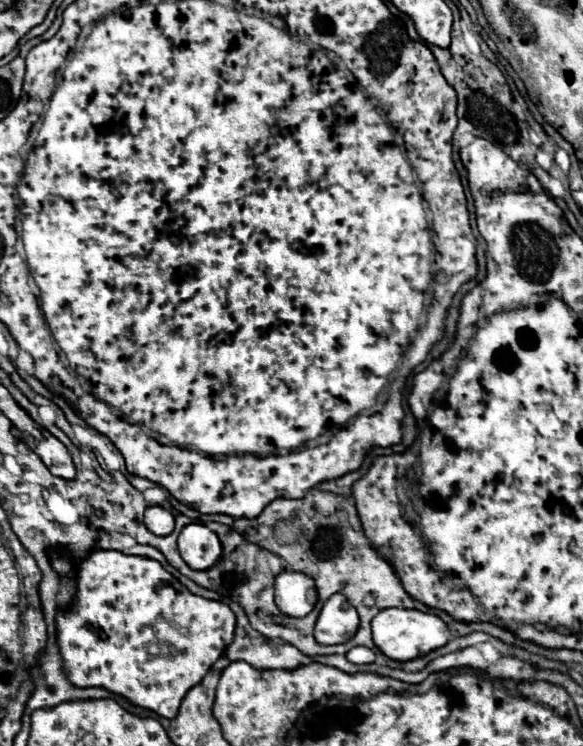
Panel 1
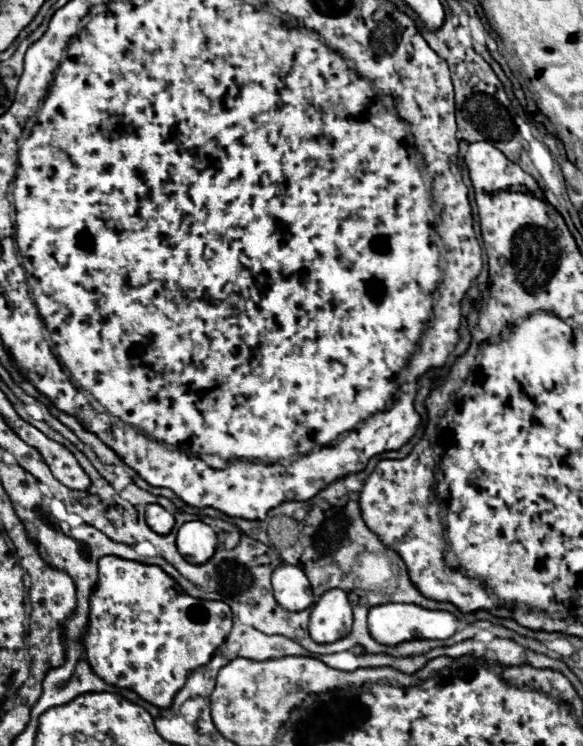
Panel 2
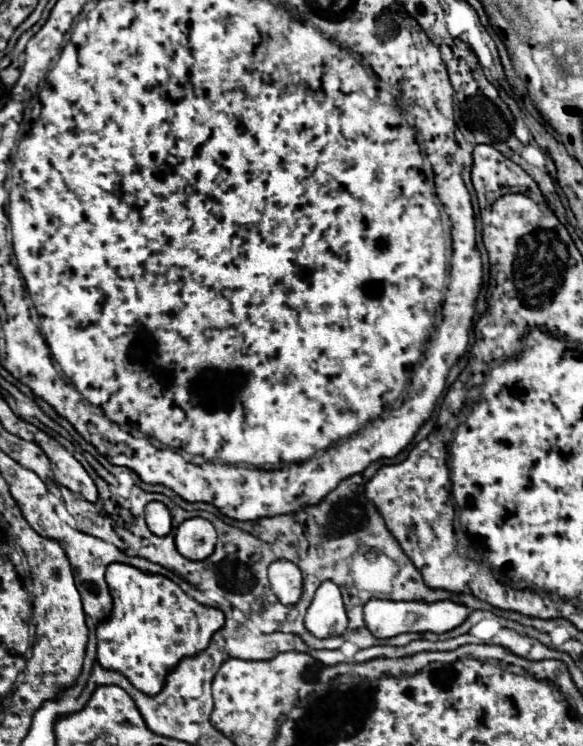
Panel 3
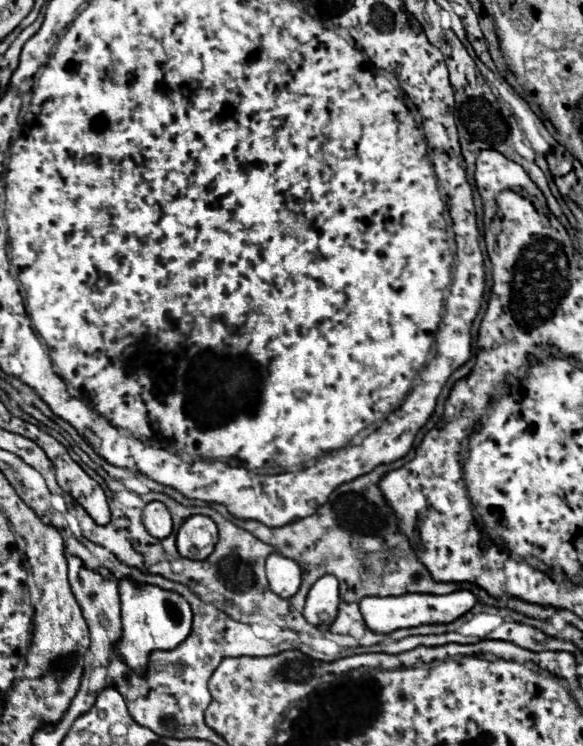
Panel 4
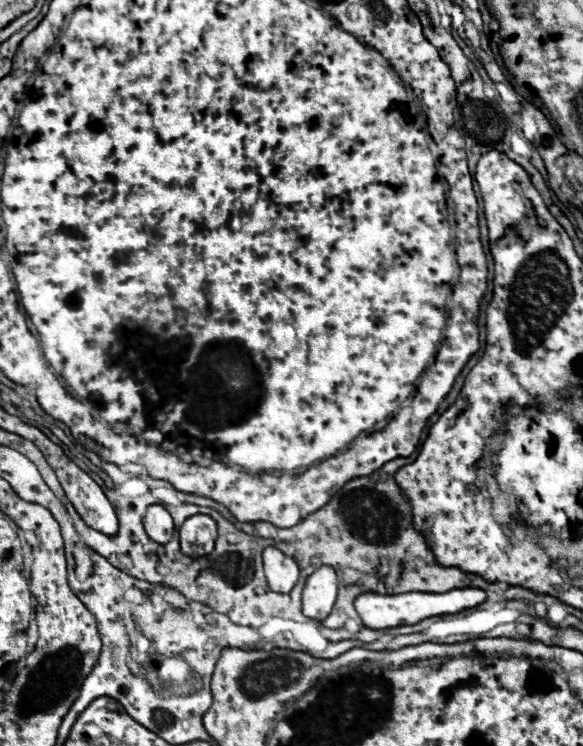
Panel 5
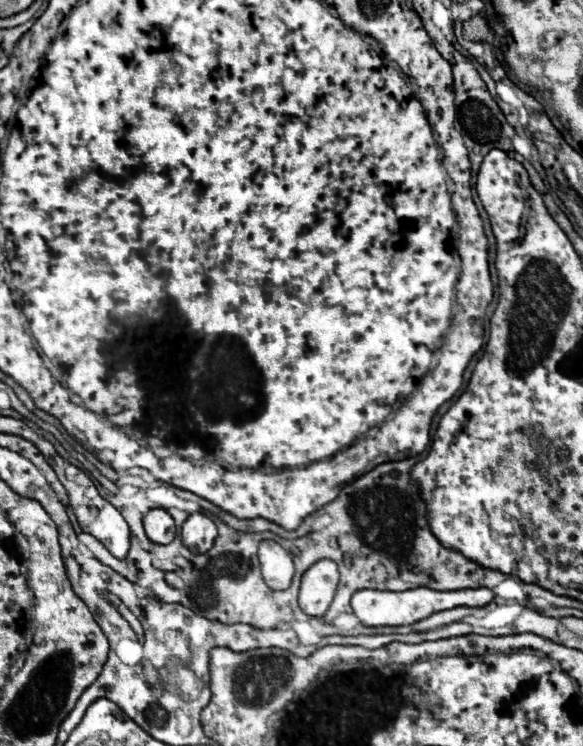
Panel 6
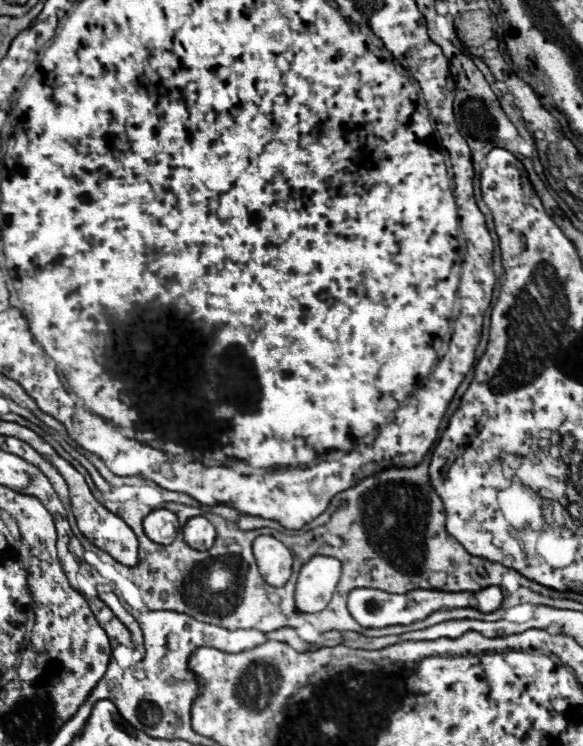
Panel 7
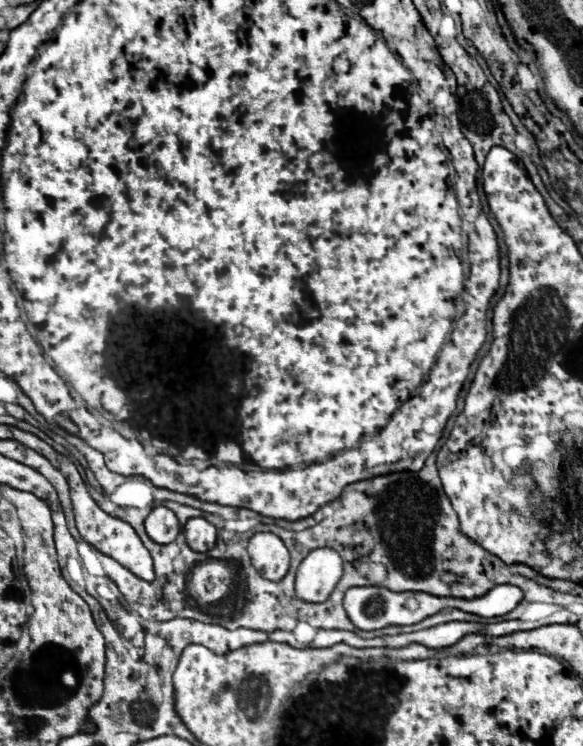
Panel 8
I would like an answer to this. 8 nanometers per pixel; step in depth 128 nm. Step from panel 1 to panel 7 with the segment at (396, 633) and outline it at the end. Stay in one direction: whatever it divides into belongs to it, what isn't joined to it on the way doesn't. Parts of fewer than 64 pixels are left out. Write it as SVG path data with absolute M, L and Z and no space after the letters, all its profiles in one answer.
M498 586L482 588L478 592L442 592L442 590L410 590L404 594L390 594L374 588L356 588L348 596L348 610L352 618L364 628L384 628L394 624L412 624L416 620L424 620L436 610L442 608L476 608L480 612L494 612L502 604L502 590Z

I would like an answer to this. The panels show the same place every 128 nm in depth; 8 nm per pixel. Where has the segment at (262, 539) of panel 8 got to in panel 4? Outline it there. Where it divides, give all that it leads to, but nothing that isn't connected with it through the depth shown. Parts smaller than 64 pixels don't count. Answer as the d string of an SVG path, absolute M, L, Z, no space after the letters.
M272 552L266 560L266 576L274 594L282 598L292 598L300 588L302 570L294 560Z

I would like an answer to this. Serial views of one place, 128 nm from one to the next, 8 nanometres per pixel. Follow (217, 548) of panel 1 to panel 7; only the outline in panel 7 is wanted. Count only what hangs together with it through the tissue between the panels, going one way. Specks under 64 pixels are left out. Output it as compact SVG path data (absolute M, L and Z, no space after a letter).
M204 516L190 518L182 532L184 532L186 544L190 544L194 550L210 550L216 538L214 526Z

